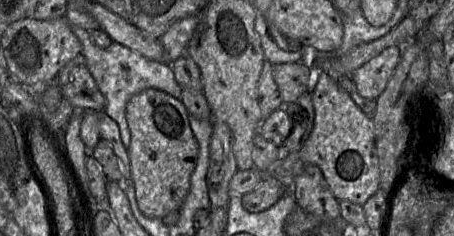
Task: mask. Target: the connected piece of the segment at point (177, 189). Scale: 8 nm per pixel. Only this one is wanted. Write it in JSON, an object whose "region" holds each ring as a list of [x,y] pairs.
{"region":[[[147,88],[127,102],[126,120],[131,139],[127,150],[131,180],[139,210],[150,219],[163,219],[172,211],[180,211],[199,153],[186,107],[164,91]]]}

